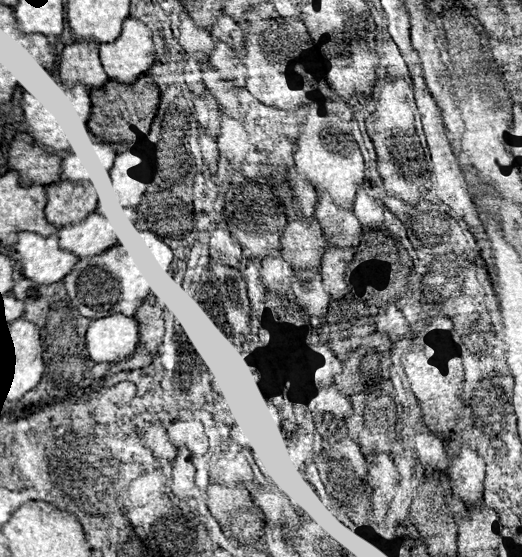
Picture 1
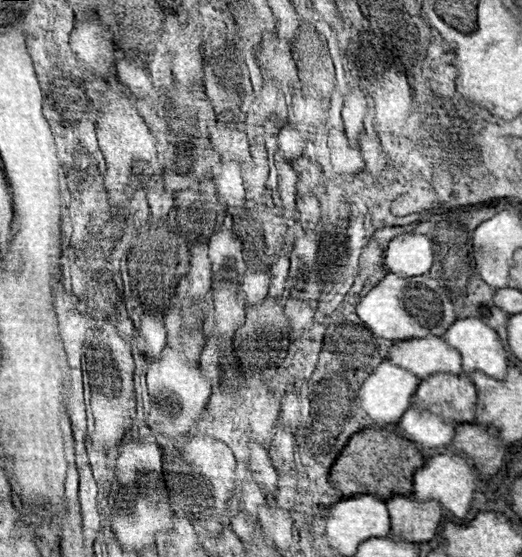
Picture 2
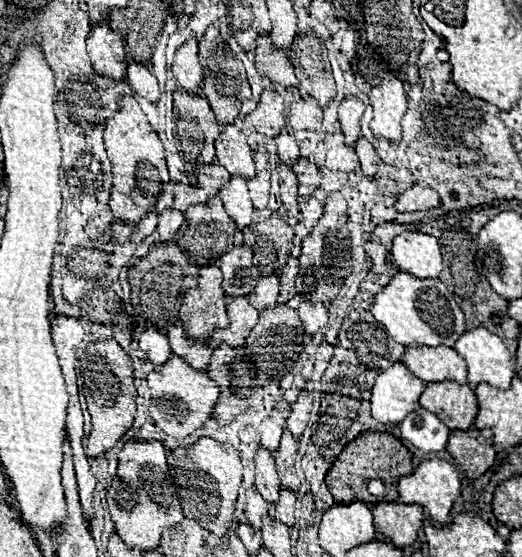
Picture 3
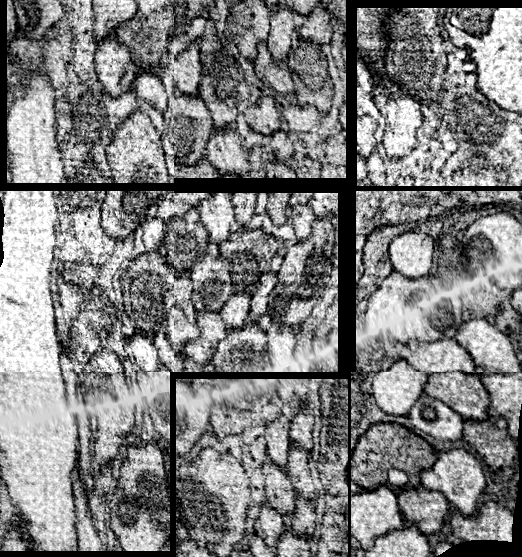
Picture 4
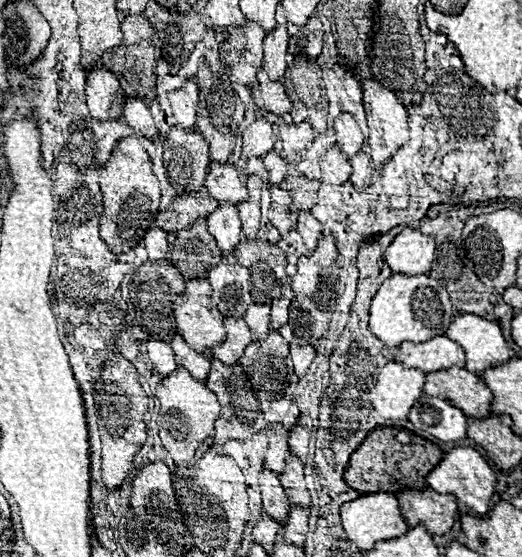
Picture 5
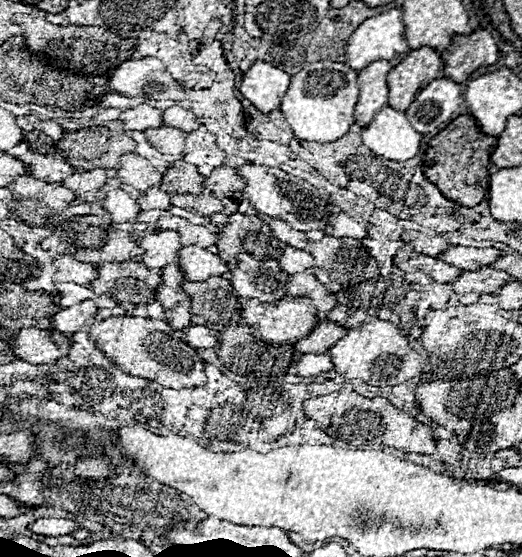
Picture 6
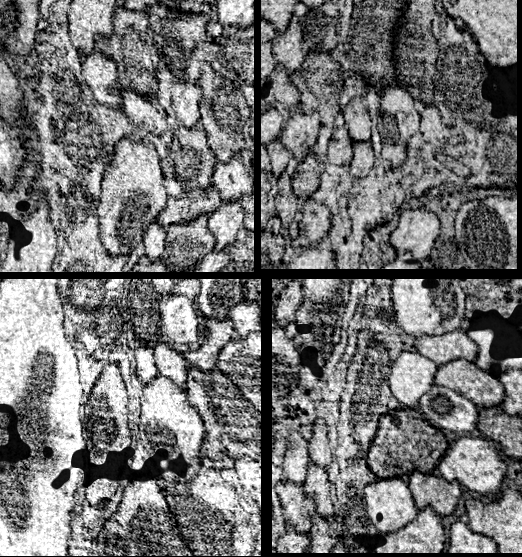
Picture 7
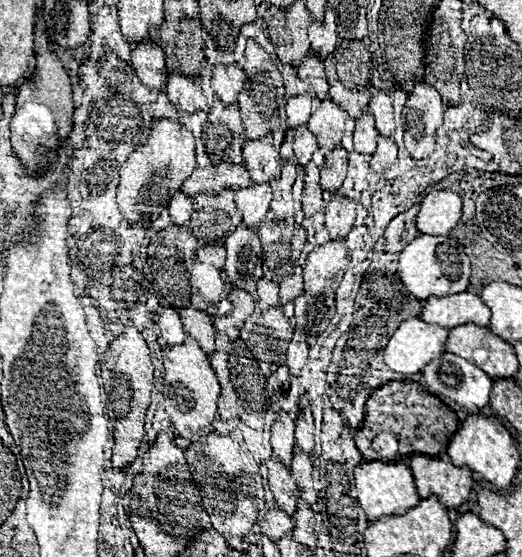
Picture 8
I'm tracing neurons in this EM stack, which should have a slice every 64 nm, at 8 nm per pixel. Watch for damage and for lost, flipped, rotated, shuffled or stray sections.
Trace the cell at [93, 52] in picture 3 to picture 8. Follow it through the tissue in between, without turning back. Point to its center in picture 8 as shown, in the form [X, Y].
[148, 60]

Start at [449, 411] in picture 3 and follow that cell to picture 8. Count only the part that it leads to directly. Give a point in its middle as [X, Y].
[492, 353]

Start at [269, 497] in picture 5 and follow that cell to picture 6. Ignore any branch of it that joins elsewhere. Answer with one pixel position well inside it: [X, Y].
[485, 280]

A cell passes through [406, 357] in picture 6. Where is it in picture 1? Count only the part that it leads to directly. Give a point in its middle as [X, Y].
[329, 158]

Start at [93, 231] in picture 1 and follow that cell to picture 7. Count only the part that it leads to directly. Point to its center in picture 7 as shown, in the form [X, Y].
[447, 348]

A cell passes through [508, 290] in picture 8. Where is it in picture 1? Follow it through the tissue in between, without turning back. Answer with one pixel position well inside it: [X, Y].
[42, 261]

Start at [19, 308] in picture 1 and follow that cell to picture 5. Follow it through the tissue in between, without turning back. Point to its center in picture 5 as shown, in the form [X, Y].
[516, 298]

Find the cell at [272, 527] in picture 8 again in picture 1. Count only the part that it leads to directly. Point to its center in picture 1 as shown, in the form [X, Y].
[222, 59]

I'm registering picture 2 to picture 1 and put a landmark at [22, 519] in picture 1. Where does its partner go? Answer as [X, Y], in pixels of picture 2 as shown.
[512, 109]

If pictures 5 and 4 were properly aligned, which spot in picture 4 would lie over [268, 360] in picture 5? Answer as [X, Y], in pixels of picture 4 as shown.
[243, 363]

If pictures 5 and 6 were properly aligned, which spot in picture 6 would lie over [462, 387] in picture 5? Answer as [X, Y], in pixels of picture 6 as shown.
[414, 75]

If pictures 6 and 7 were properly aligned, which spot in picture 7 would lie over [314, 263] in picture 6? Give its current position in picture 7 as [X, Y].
[246, 332]

